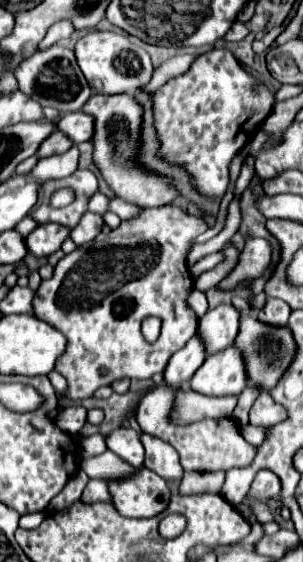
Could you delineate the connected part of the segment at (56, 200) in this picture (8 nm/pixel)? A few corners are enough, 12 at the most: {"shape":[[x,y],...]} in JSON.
{"shape":[[58,190],[50,204],[54,208],[66,206],[74,200],[72,190]]}

